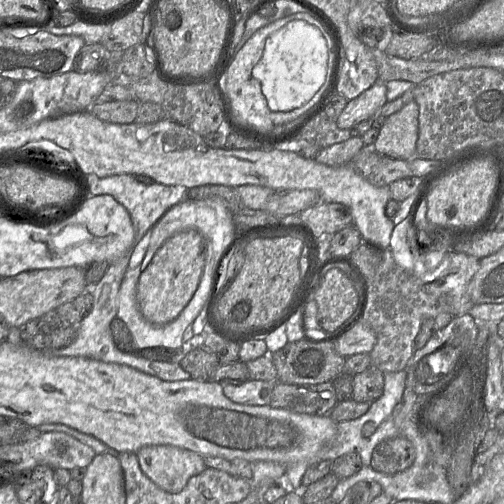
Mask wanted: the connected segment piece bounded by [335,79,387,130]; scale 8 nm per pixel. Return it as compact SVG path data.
M378 79L372 87L358 97L348 100L335 122L335 127L350 130L359 122L371 117L387 102L386 91L385 82Z

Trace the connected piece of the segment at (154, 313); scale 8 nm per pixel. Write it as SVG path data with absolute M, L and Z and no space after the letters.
M181 229L161 245L137 283L137 303L147 321L165 325L178 317L198 288L205 259L206 240L196 229Z

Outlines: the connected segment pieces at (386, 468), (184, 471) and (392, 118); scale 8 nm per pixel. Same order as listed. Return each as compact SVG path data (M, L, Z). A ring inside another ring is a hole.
M396 436L380 442L373 450L370 466L379 472L395 474L414 462L415 449L410 440Z
M171 445L144 446L135 454L143 473L170 493L182 491L191 477L207 468L201 455Z
M412 100L386 117L373 147L377 153L400 160L416 157L418 139L418 105Z

